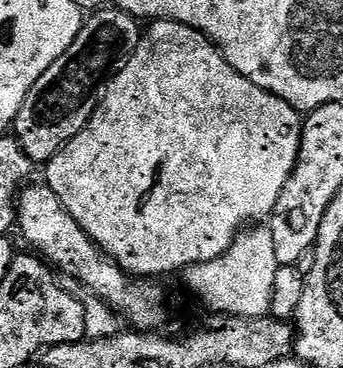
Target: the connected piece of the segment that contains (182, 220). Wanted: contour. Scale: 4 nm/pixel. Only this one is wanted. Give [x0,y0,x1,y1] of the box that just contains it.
[45,21,304,277]

